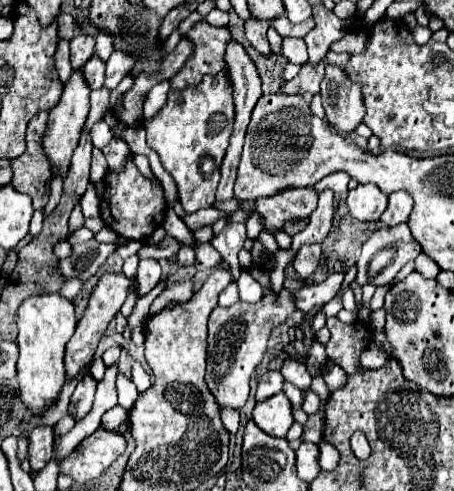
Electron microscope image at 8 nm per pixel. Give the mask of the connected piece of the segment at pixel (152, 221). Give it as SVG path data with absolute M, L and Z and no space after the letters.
M128 155L122 171L112 171L110 175L104 177L104 189L106 191L102 193L100 201L100 217L120 237L146 241L146 237L150 237L158 227L162 227L166 215L166 201L162 187L138 171L138 167L132 161L132 155Z

